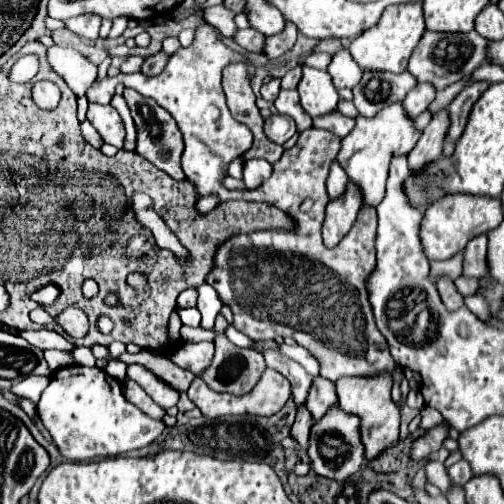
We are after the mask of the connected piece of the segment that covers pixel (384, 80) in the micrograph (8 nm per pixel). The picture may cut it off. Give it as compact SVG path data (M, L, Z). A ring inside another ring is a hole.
M364 72L362 80L352 88L354 106L362 116L374 116L388 104L404 100L404 96L416 86L410 72Z

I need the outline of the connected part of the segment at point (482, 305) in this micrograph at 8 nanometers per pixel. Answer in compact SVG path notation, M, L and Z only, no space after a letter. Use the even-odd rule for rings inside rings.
M472 294L470 298L466 298L466 300L464 300L464 304L466 304L466 308L468 308L468 310L472 310L472 312L474 312L480 320L486 320L486 314L488 314L488 304L486 304L486 302L484 302L478 294L476 294L476 296Z

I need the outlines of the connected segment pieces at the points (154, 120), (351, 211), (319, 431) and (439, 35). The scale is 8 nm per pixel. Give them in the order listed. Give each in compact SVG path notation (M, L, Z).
M126 90L124 98L130 106L132 118L136 122L136 130L138 130L138 146L136 152L142 154L146 160L150 160L156 168L164 170L166 174L170 174L174 180L184 180L184 172L180 166L180 156L182 156L182 134L178 130L178 126L174 124L174 118L158 104L154 104L154 100L134 92L134 90Z
M348 180L346 192L330 200L326 206L326 218L322 224L324 246L334 248L348 234L348 230L356 220L360 204L362 204L362 194L358 184L352 184L352 180Z
M334 404L334 408L330 412L326 412L326 416L322 416L322 420L316 420L312 424L308 456L312 460L312 470L316 474L344 482L352 474L358 472L358 468L364 462L364 448L362 448L358 424L360 424L358 416L348 416L348 412L342 412L342 408L338 404Z
M424 32L422 40L414 48L410 56L408 70L416 76L418 82L432 82L436 90L444 90L452 82L458 82L460 78L472 74L484 60L486 60L486 40L476 32Z

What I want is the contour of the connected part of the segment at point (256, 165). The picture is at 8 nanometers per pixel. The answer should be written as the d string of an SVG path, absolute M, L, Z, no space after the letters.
M266 160L244 162L244 184L246 188L258 188L272 174L272 166Z

